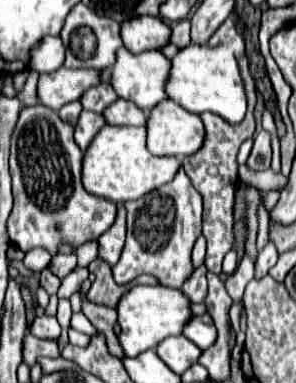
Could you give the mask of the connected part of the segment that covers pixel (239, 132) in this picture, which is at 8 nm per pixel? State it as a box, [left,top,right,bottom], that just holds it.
[183,112,255,274]

